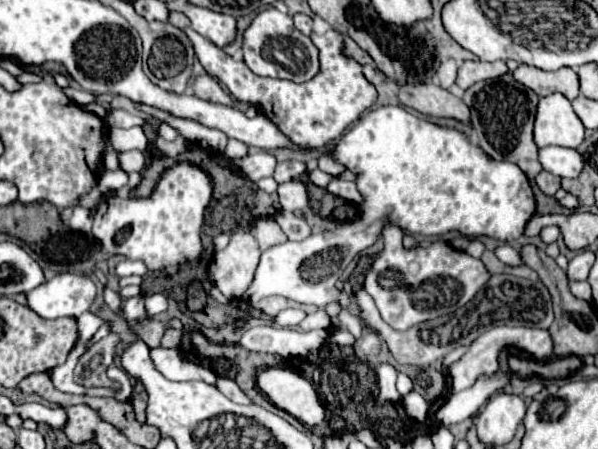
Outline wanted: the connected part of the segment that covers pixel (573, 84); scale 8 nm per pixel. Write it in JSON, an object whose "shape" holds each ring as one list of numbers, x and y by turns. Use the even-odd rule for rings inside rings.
{"shape":[[519,64,519,68,513,72,513,78,519,84,525,84,537,96,549,96,553,92,561,92,565,98,573,100,579,96,579,78,571,68,559,68,555,72,545,72,535,66]]}

